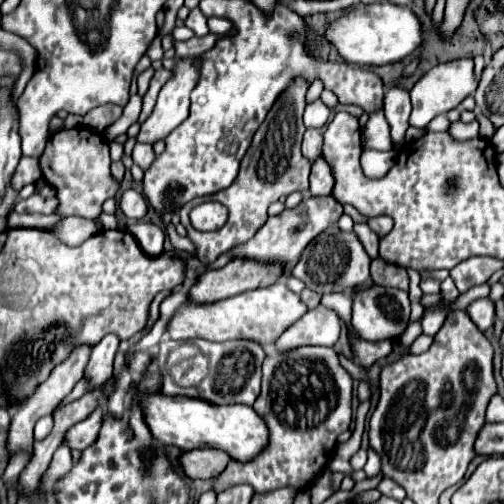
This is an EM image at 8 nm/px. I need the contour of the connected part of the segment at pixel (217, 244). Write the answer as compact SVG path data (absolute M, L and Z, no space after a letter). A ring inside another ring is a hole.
M293 82L291 90L281 94L279 102L275 102L275 106L269 110L265 122L255 132L251 148L247 150L247 154L241 162L239 176L227 190L221 190L219 194L211 194L209 198L207 196L195 198L179 210L181 224L187 228L187 238L193 242L195 254L203 264L215 262L215 258L219 254L223 254L223 250L231 250L231 246L235 246L235 242L243 242L243 238L251 238L251 234L255 234L255 230L259 230L259 226L263 226L263 222L267 220L267 208L273 202L277 202L281 196L289 196L295 190L301 190L301 192L307 190L311 164L301 156L301 140L303 140L303 132L305 132L303 110L305 110L307 88L309 88L307 82ZM208 200L217 200L223 206L227 206L229 218L227 218L225 226L219 230L199 232L199 230L191 228L189 212L193 206Z

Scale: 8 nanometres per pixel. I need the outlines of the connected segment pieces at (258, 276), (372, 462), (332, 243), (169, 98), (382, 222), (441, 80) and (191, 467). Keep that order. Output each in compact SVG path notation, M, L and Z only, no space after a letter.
M229 262L219 270L203 272L189 290L189 300L195 304L213 304L247 290L271 286L279 274L259 266L259 262Z
M367 450L367 454L369 454L369 458L367 458L367 464L365 464L365 472L367 472L367 476L369 478L373 478L375 474L379 474L379 470L381 470L381 460L379 460L379 454L375 452L375 450Z
M331 226L323 234L319 234L319 238L309 242L307 250L303 250L291 276L303 280L307 288L311 288L319 294L345 292L357 284L363 284L369 280L369 264L371 264L371 258L365 252L365 248L355 232L343 232L337 226Z
M179 60L173 68L173 78L161 88L151 116L141 124L137 142L155 144L157 140L165 140L189 116L189 94L195 84L197 66L193 60Z
M375 216L375 218L369 218L367 224L379 234L379 236L385 236L391 228L393 228L393 220L389 216Z
M451 60L433 66L429 72L425 72L417 84L411 88L411 104L413 112L409 118L409 124L415 128L425 128L437 114L445 114L453 108L457 108L465 96L469 96L475 90L475 74L473 74L473 60Z
M201 448L201 450L183 452L179 456L179 468L191 480L211 478L211 476L219 476L229 464L229 460L231 458L227 458L227 454L223 454L221 450Z

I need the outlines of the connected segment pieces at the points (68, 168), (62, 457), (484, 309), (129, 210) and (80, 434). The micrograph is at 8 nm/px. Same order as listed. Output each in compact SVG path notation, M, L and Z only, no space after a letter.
M77 126L71 130L55 132L47 142L43 156L39 158L43 178L49 184L53 184L55 196L59 200L55 214L97 218L103 212L101 210L103 202L107 198L115 198L121 188L121 184L113 178L109 164L111 164L109 144L101 134L89 130L87 126Z
M63 442L53 454L53 460L51 460L49 468L47 468L47 474L43 476L43 482L55 482L57 478L65 476L67 470L71 470L71 468L73 468L73 464L71 464L71 448L69 448L67 442Z
M481 298L481 300L475 300L469 304L467 308L471 320L477 324L477 328L481 332L485 332L487 328L493 326L493 320L495 320L495 306L489 298Z
M129 188L123 192L123 196L119 200L119 208L127 218L141 220L147 214L147 200L139 190Z
M101 408L93 410L87 420L75 424L75 426L65 434L65 440L71 442L71 448L73 448L73 450L75 450L75 448L77 448L77 450L89 448L89 446L97 440L103 420L105 420L105 412L103 412Z

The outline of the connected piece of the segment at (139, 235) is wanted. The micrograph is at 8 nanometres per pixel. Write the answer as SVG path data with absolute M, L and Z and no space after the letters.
M135 222L135 224L129 224L127 230L135 236L135 240L139 242L139 246L143 248L145 254L161 254L163 252L163 244L165 244L165 230L155 226L155 224L149 224L149 222Z

